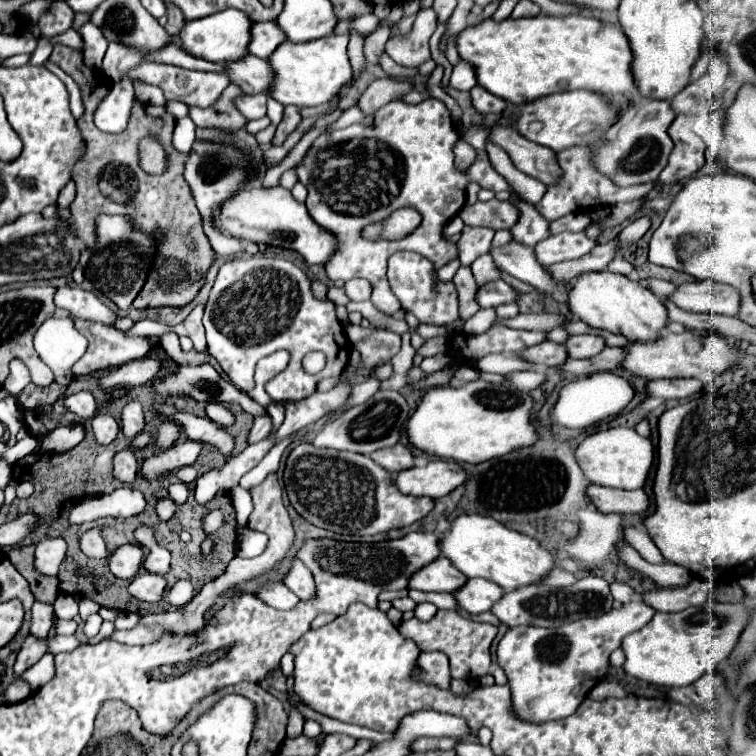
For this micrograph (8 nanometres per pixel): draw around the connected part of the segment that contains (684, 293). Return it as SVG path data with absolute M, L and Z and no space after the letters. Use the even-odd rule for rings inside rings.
M710 280L684 282L668 296L668 300L688 312L710 312L724 316L736 316L740 304L740 296L734 288Z

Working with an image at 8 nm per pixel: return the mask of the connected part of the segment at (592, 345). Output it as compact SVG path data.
M570 336L564 342L566 350L568 350L568 358L590 358L594 354L598 354L604 348L604 340L600 336Z

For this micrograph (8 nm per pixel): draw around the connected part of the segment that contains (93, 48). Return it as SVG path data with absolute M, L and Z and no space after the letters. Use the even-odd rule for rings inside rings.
M92 22L84 24L80 28L80 34L82 34L82 40L84 40L84 62L92 68L100 68L102 66L102 58L106 54L106 48L108 48L108 42L106 38L94 28Z

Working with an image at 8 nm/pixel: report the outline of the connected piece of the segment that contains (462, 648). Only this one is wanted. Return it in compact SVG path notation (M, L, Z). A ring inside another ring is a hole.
M438 610L436 616L428 622L422 622L418 618L412 620L404 620L398 626L398 632L404 638L410 638L418 644L418 648L422 652L430 652L430 650L440 650L450 658L450 672L452 678L460 678L460 680L480 680L482 676L488 674L490 668L490 644L498 632L498 628L494 624L486 624L486 622L474 622L468 618L462 618L460 614L456 614L454 610Z

